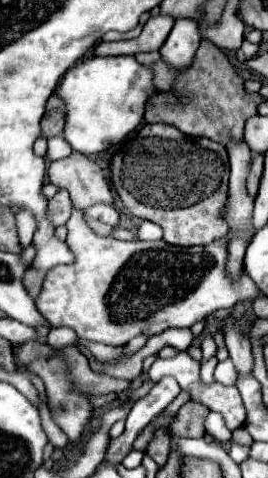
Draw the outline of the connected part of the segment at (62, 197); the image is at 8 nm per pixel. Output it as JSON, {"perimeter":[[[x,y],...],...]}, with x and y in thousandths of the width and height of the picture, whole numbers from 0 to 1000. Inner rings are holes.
{"perimeter":[[[224,397],[201,414],[179,418],[179,456],[201,473],[231,473],[261,456],[261,410],[246,397]]]}

